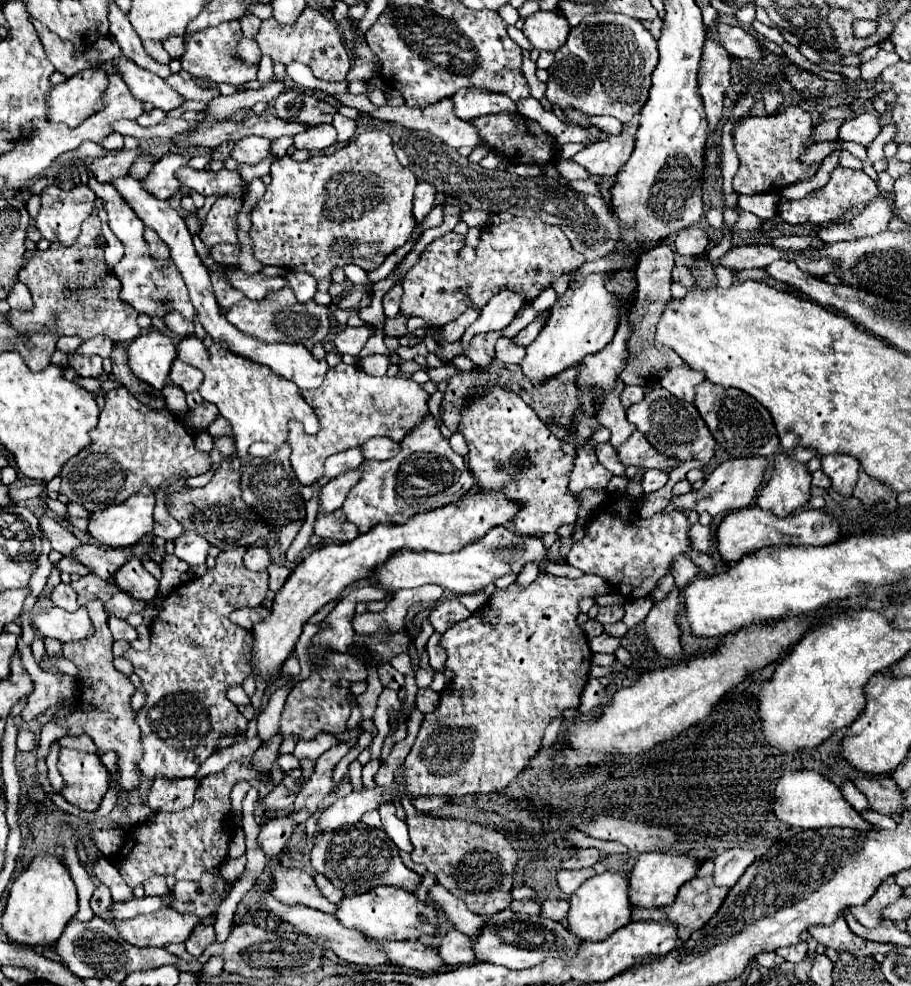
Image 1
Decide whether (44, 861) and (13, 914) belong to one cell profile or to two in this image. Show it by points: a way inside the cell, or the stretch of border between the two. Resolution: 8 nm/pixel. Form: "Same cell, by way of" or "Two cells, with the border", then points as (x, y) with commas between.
Same cell, by way of (28, 888)

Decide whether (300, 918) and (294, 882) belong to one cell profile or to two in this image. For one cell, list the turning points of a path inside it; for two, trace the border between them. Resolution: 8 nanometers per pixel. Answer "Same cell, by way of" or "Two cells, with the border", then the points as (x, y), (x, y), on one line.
Two cells, with the border (270, 892), (277, 900), (286, 905), (304, 906), (323, 911), (324, 913), (336, 914)

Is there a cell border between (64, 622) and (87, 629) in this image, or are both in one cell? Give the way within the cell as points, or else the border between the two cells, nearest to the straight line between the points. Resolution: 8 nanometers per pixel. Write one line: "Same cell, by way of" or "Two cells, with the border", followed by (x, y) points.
Same cell, by way of (76, 626)

